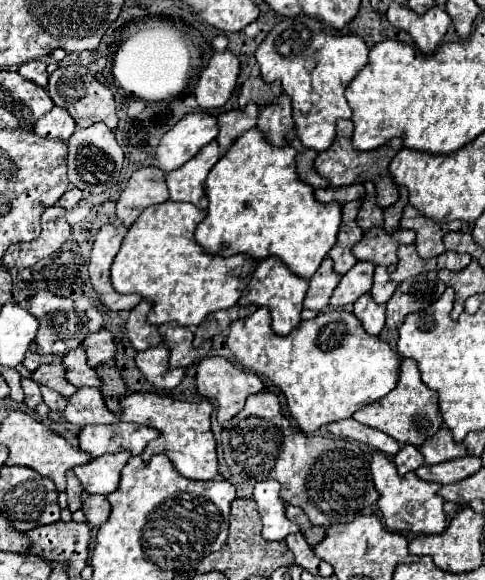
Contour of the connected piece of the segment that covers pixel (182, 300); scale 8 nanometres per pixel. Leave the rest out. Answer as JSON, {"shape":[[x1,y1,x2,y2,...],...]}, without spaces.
{"shape":[[165,201,161,205,147,207,137,221,129,227,127,237,123,239,123,245,113,261,111,267,111,283,119,293,139,293,145,299,153,301,153,309,149,313,149,323,161,325,169,321,177,321,179,325,191,327,199,325,207,315,233,307,241,293,245,291,257,261,251,255,231,255,231,257,217,257,209,255,201,249,201,245,195,241,193,233,195,227,205,217,205,211,199,207,193,207,191,203,175,203]]}

